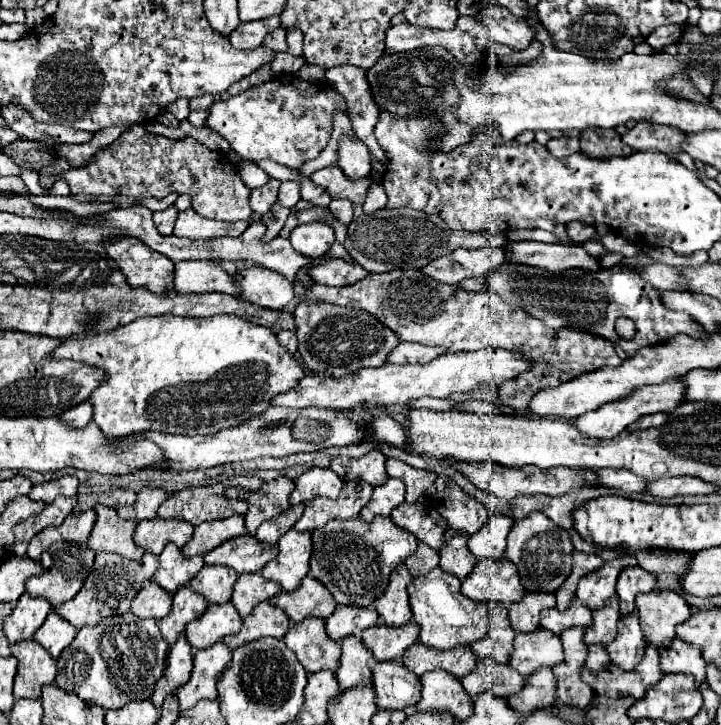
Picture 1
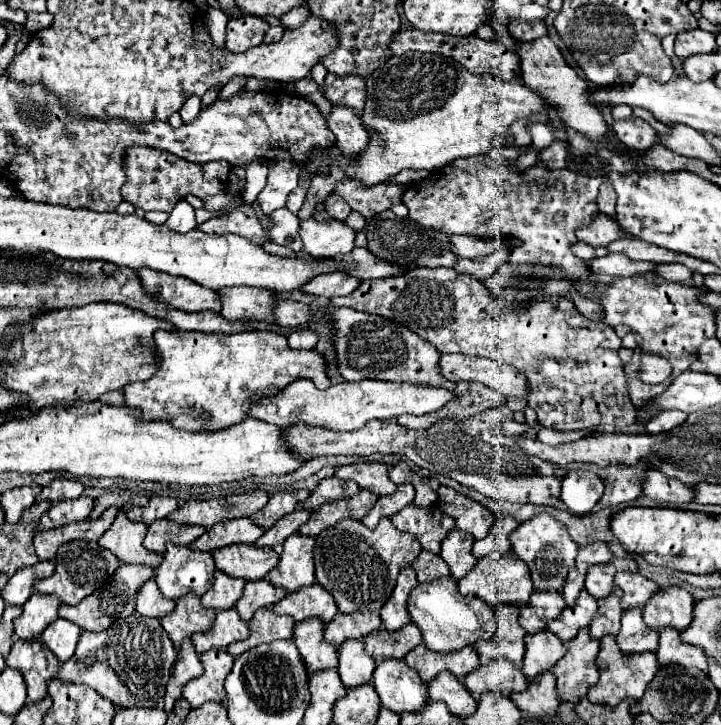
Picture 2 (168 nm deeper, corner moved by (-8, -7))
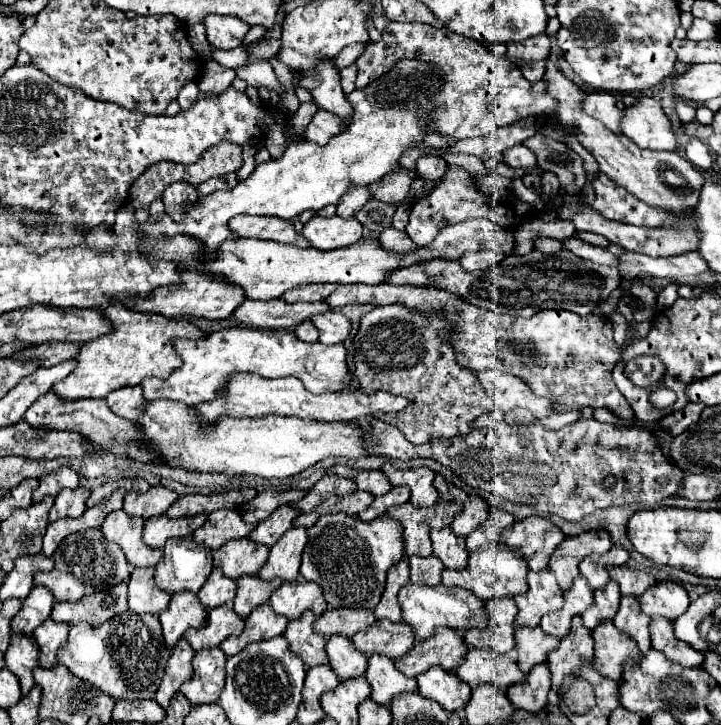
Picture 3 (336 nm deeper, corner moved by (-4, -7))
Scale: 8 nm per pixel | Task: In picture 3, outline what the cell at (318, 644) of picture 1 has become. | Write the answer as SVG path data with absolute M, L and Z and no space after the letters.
M305 611L299 619L289 621L285 629L285 639L289 641L291 653L299 655L307 667L325 665L327 653L325 653L325 639L313 631L315 615L311 611Z

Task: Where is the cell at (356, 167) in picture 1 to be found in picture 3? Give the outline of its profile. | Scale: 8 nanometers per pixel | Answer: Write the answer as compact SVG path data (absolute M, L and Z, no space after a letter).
M325 59L315 69L307 71L299 85L311 91L319 109L337 115L339 119L343 119L343 123L351 121L353 107L339 85L339 71L331 63L331 59Z

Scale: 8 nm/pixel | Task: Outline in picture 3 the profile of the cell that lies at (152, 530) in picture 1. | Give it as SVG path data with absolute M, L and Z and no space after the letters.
M167 515L151 517L145 521L143 541L153 549L163 549L167 539L189 537L193 531L197 531L205 523L205 519L207 519L207 515L179 517L179 519L169 519Z

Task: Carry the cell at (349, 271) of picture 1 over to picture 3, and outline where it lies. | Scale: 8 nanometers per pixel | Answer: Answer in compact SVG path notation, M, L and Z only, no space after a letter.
M311 283L307 287L295 287L291 291L287 291L281 299L287 301L287 303L297 303L297 301L309 301L309 303L315 303L315 301L325 301L333 291L337 289L335 283Z

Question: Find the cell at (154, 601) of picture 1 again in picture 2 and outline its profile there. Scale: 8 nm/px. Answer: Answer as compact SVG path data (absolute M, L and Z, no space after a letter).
M153 577L139 587L139 591L137 591L137 613L139 615L161 619L163 615L171 613L173 609L175 609L175 601L159 595L159 587Z

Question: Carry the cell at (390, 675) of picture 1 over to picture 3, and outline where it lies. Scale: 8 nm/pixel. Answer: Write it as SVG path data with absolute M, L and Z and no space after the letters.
M369 655L365 679L371 685L371 699L385 707L391 703L395 695L417 691L417 681L413 677L405 677L393 665L393 661L383 655Z

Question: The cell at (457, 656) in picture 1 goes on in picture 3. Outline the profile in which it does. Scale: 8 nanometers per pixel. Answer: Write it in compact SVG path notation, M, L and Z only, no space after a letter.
M439 627L435 635L423 643L415 643L415 647L397 659L397 669L407 677L417 677L433 665L439 665L447 671L455 671L459 663L463 663L467 655L467 645L463 637L449 627Z

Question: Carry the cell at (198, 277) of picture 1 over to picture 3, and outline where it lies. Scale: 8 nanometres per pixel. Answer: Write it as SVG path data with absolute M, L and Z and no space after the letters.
M245 299L233 311L233 317L239 323L255 329L289 329L303 323L309 315L325 311L329 311L327 303L285 303L283 299Z

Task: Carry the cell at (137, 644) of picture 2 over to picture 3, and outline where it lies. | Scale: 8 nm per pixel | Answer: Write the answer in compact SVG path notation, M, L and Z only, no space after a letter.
M125 611L105 621L101 627L89 623L73 625L67 643L59 649L57 663L113 699L155 699L169 655L171 651L163 641L157 615Z

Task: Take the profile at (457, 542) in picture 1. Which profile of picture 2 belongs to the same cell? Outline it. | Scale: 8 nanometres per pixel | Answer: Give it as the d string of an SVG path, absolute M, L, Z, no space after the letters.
M453 529L443 541L441 541L441 557L443 561L449 565L451 569L451 575L455 579L461 579L471 567L475 567L477 559L473 557L471 553L471 545L473 545L473 537L459 531L459 529Z

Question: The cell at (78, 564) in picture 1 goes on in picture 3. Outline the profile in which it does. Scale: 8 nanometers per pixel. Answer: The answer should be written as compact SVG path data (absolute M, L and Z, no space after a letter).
M89 529L89 531L73 533L73 535L65 537L59 543L57 551L53 553L53 561L55 561L53 571L49 571L49 573L37 571L33 575L33 583L47 587L55 595L57 601L77 601L83 595L95 593L101 585L107 585L107 583L117 585L117 583L129 579L129 575L131 575L123 551L115 543L109 543L103 537L101 529Z

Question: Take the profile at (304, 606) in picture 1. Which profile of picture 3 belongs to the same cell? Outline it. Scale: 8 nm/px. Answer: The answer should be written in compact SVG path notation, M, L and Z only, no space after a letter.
M303 579L283 583L269 597L269 605L277 615L283 615L287 619L297 619L299 615L303 615L303 611L313 611L319 617L327 609L327 601L323 599L321 587Z

